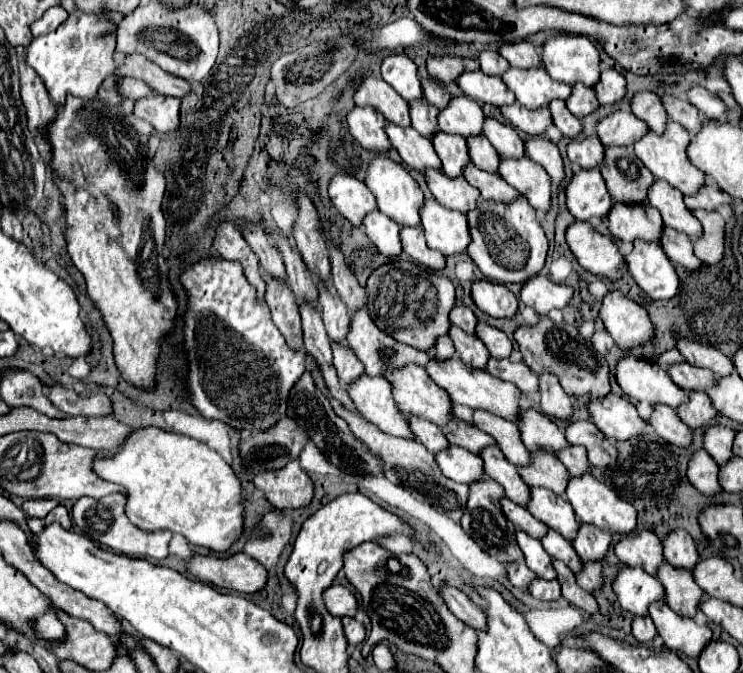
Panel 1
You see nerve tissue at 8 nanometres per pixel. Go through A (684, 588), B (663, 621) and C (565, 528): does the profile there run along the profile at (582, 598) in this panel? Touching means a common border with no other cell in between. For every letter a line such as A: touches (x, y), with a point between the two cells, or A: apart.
A: apart
B: apart
C: apart

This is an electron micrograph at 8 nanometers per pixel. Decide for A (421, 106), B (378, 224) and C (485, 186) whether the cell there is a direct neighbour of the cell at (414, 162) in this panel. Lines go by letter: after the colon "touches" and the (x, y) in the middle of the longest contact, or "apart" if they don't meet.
A: touches (420, 132)
B: apart
C: apart

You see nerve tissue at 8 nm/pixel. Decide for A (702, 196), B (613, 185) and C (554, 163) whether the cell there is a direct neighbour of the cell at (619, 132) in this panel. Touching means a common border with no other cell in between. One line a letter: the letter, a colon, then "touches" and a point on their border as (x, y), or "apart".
A: apart
B: touches (618, 145)
C: apart

